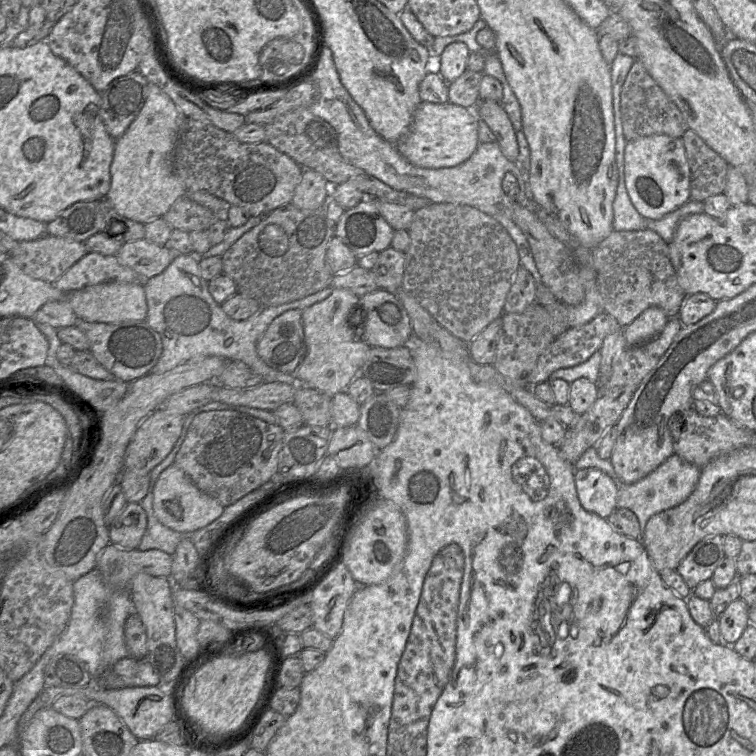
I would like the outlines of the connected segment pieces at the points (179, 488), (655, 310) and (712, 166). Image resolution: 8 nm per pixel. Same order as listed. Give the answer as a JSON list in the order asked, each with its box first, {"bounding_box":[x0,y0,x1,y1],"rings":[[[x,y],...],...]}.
[{"bounding_box":[153,463,224,532],"rings":[[[175,463],[159,476],[153,491],[153,510],[157,519],[177,532],[194,532],[212,523],[224,511],[224,506],[215,498],[202,492]]]},{"bounding_box":[624,307,668,346],"rings":[[[657,307],[647,308],[630,325],[624,327],[624,336],[628,346],[644,343],[661,333],[668,317],[665,312]]]},{"bounding_box":[682,128,729,202],"rings":[[[691,128],[682,140],[690,167],[690,199],[704,202],[723,193],[729,164]]]}]

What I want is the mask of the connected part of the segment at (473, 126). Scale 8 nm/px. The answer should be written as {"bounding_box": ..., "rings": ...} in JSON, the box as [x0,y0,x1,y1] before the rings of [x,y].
{"bounding_box":[397,102,478,168],"rings":[[[422,102],[417,108],[407,135],[397,144],[399,153],[411,164],[420,168],[446,168],[457,166],[466,161],[476,150],[478,140],[478,117],[473,112],[475,106],[463,107],[446,103]]]}

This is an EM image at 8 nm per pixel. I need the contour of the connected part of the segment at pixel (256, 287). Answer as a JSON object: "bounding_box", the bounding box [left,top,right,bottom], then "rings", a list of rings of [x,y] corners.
{"bounding_box":[221,203,336,307],"rings":[[[288,203],[272,211],[221,256],[223,273],[235,282],[239,293],[257,299],[262,307],[302,299],[331,285],[334,274],[326,262],[326,252],[335,230],[336,223],[327,218],[322,207],[301,210]]]}

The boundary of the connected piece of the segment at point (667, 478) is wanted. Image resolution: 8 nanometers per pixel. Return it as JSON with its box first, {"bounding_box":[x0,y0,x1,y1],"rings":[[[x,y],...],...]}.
{"bounding_box":[617,454,700,540],"rings":[[[673,454],[647,476],[633,484],[619,484],[617,507],[630,509],[638,518],[641,540],[646,524],[653,515],[673,508],[691,495],[700,476],[700,469]]]}

